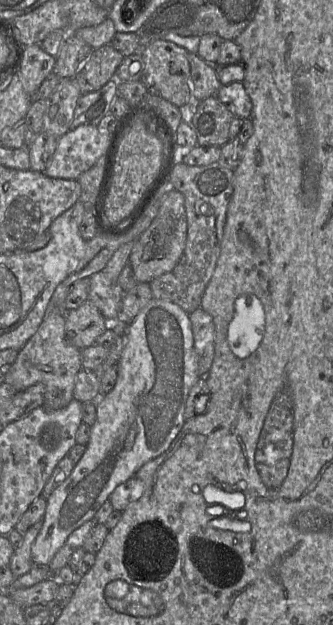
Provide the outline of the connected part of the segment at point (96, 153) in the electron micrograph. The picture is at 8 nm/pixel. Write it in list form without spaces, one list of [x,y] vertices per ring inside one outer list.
[[[83,124],[57,140],[57,146],[45,171],[46,176],[77,180],[105,154],[109,134],[96,125]]]

